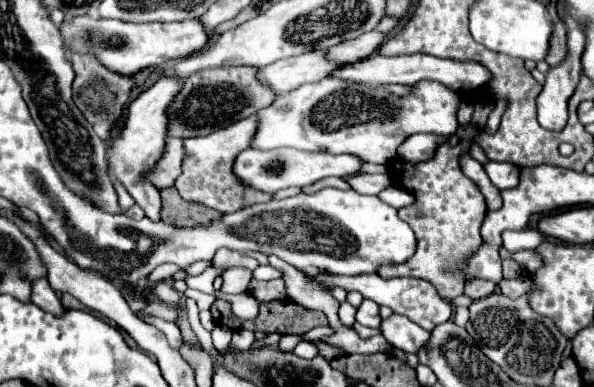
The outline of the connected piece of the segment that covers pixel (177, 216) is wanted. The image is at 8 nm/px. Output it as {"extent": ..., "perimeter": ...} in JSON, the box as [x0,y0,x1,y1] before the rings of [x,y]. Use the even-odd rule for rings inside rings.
{"extent":[161,187,221,227],"perimeter":[[[175,187],[161,189],[161,199],[163,199],[163,221],[173,223],[177,227],[209,225],[221,217],[221,213],[215,209],[207,209],[203,205],[191,205],[183,201]]]}

